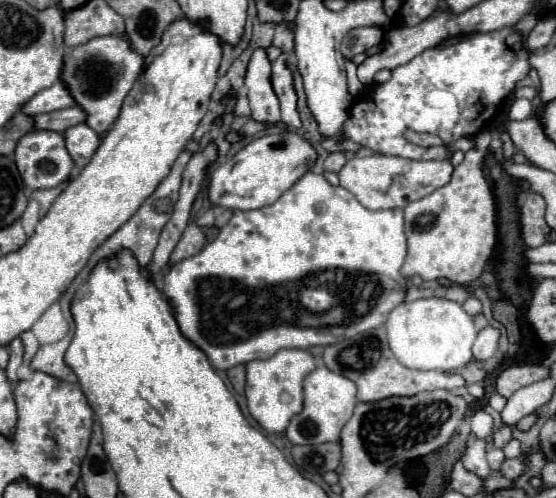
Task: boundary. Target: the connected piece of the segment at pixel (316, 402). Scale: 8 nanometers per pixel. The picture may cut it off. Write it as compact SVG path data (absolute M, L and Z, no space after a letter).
M325 365L317 367L313 373L309 373L303 381L303 411L297 413L285 431L287 439L293 445L319 445L327 441L339 441L341 427L351 419L353 409L357 405L357 387L351 379L345 379L343 375L337 375L329 371Z

